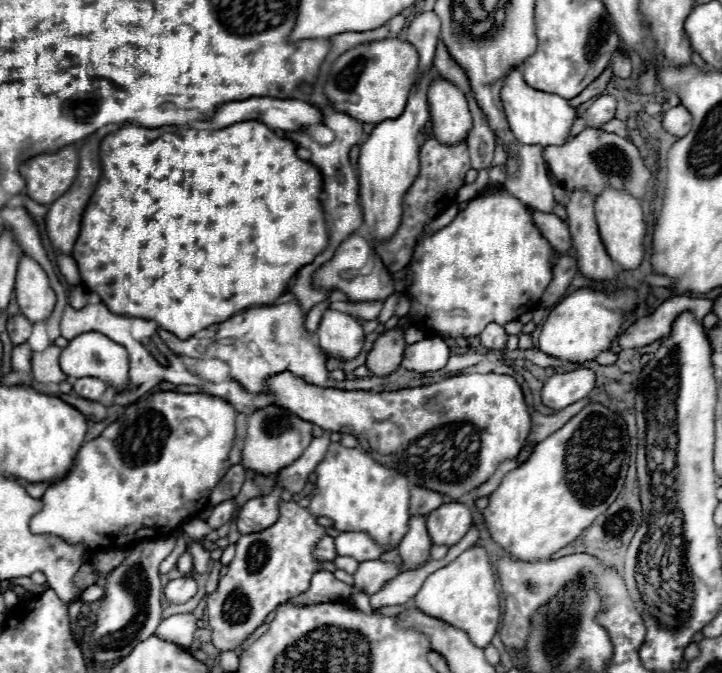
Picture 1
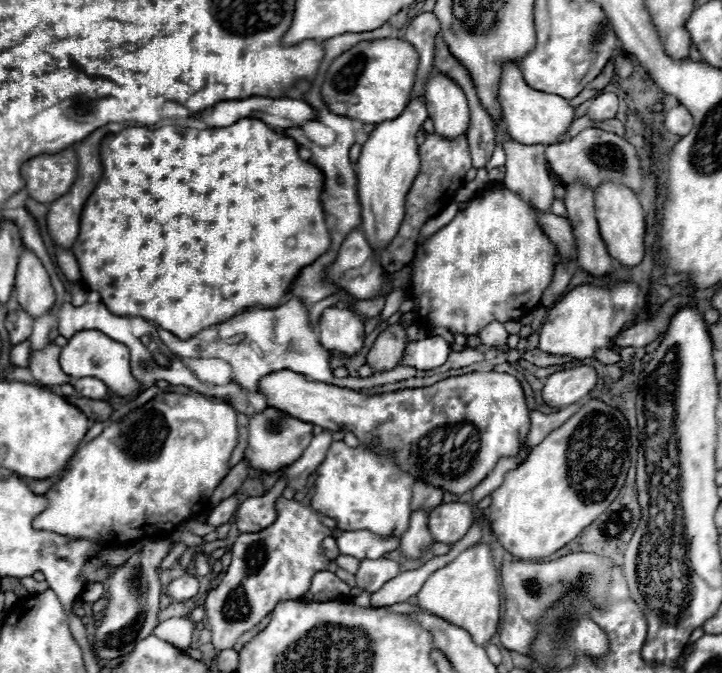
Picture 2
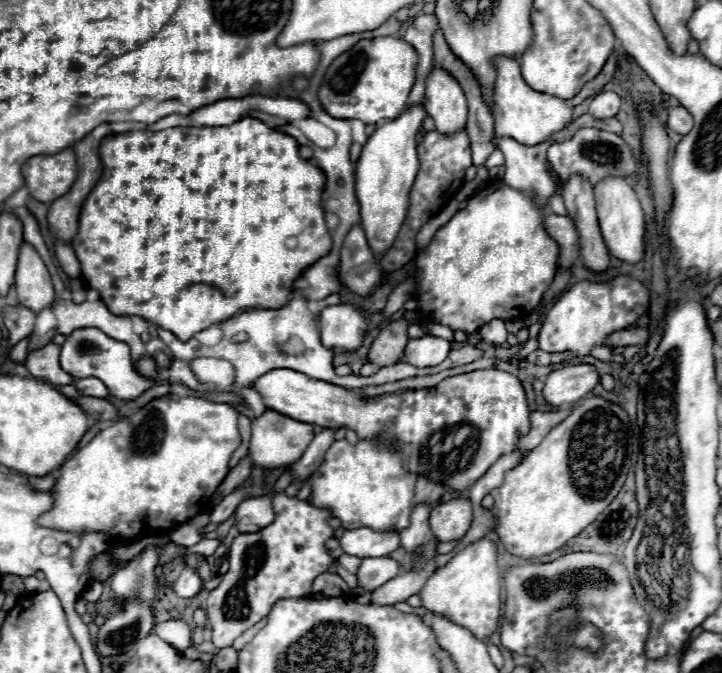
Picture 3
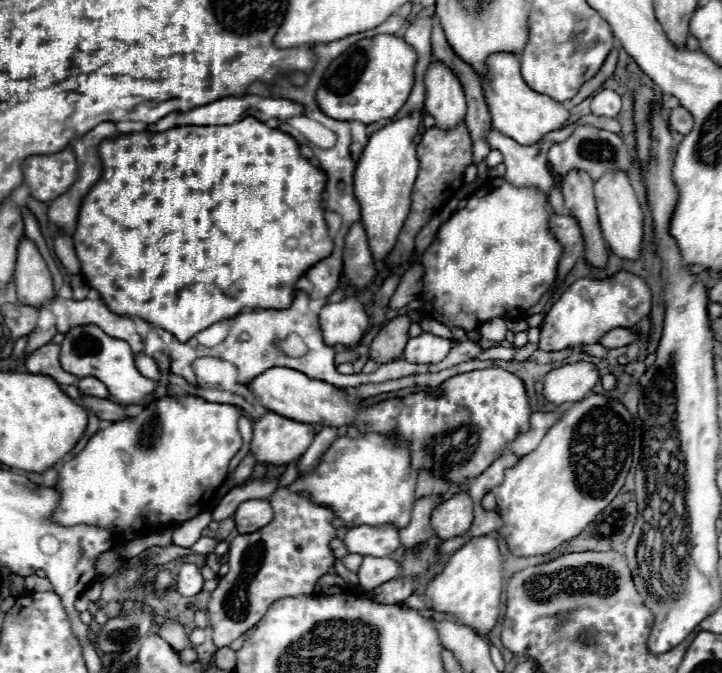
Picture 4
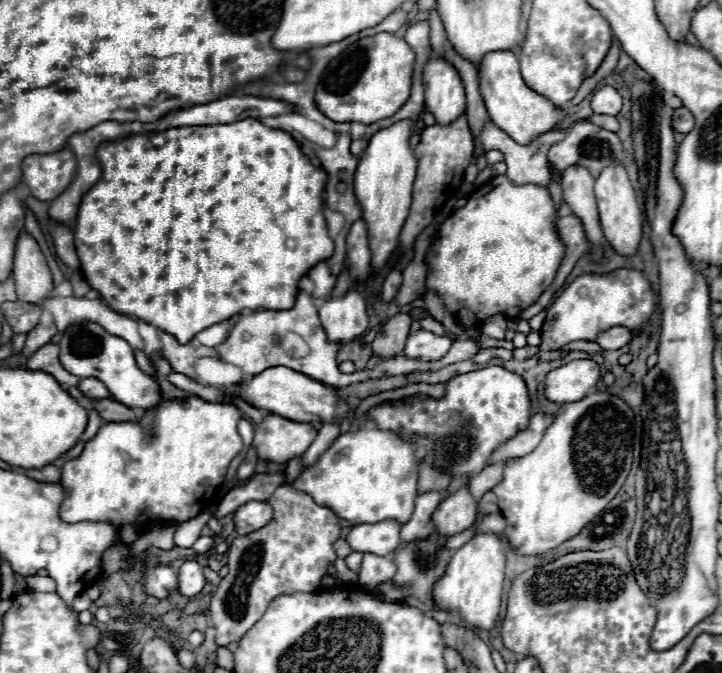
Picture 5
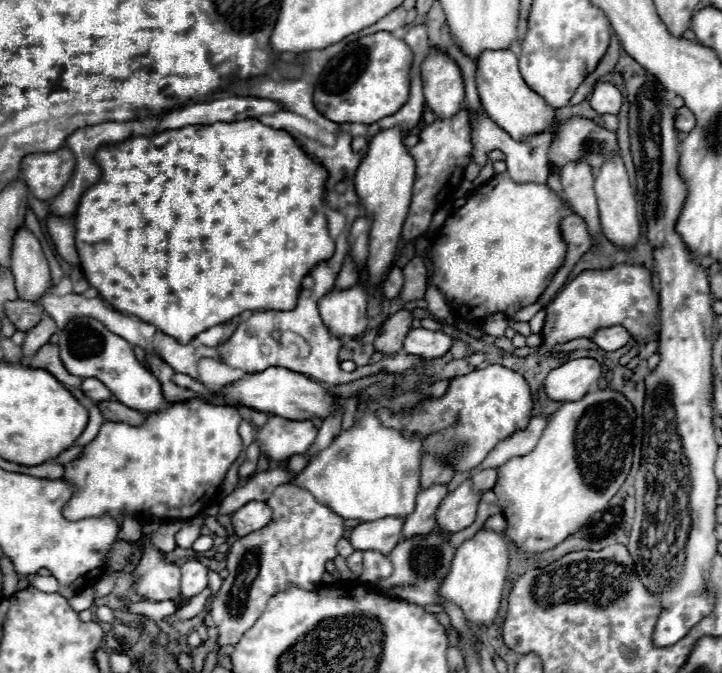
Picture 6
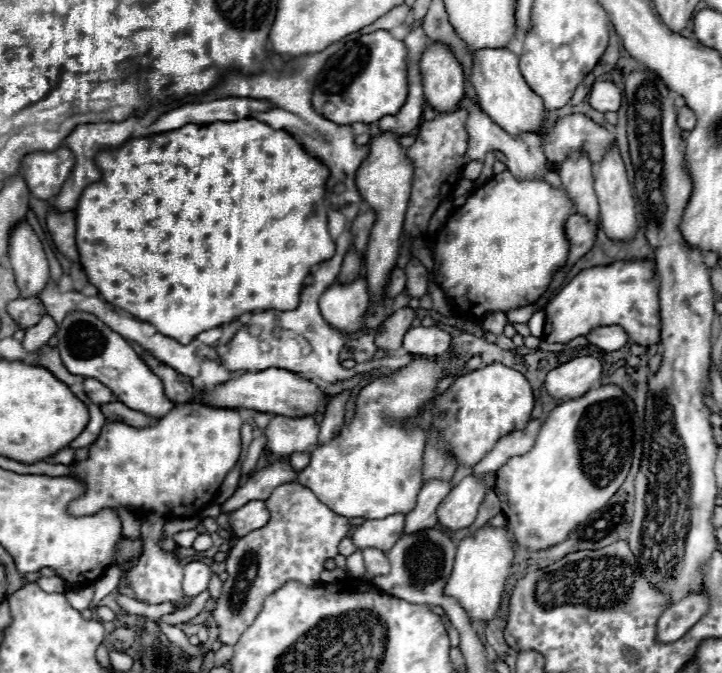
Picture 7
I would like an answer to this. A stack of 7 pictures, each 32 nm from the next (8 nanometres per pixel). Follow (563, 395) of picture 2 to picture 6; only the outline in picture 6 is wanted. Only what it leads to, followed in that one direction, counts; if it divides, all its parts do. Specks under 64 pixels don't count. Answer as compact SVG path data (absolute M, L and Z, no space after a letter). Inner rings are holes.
M576 358L554 368L546 380L546 394L556 402L574 402L588 394L602 376L600 362L594 358Z

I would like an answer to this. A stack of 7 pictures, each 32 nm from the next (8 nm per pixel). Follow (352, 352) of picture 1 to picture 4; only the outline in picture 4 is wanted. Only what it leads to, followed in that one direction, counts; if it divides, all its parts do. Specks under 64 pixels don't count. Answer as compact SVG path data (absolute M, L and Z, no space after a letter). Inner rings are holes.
M350 294L340 302L322 306L320 326L326 344L330 346L354 346L368 330L368 316L358 294Z

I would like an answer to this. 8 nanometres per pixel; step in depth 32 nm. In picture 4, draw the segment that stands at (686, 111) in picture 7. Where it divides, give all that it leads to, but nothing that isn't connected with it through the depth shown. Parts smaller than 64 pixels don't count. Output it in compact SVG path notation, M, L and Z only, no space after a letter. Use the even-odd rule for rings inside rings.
M674 108L672 114L670 114L670 128L674 132L680 132L680 134L688 134L694 126L694 118L692 114L686 110L686 108Z

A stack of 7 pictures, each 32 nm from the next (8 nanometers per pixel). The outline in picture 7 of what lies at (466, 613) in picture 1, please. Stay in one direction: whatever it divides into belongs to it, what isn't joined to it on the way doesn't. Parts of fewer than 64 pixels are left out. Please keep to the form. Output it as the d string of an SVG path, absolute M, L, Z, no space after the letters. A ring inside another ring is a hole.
M484 524L470 536L462 538L458 544L454 570L450 574L450 582L446 584L446 594L458 598L460 606L470 614L472 620L484 620L488 622L494 618L500 596L510 572L514 560L514 536L508 526L494 528L490 524Z

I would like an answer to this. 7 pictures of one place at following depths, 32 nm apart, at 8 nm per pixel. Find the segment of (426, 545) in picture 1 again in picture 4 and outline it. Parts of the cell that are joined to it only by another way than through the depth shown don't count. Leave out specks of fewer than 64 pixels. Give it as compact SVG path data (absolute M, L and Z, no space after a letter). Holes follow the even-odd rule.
M424 496L416 500L410 524L400 530L402 546L414 546L414 542L426 542L434 534L430 526L430 514L440 504L440 500L442 496Z

